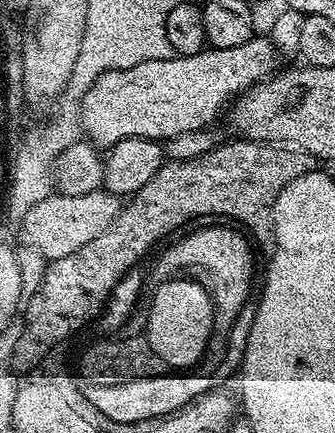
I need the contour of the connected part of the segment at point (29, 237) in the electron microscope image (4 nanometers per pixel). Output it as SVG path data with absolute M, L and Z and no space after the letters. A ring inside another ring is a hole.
M101 188L89 195L65 195L56 192L50 197L41 199L22 217L24 246L30 247L48 262L65 259L65 255L73 255L73 251L85 247L92 239L97 239L101 231L105 231L115 222L121 208L120 198Z

